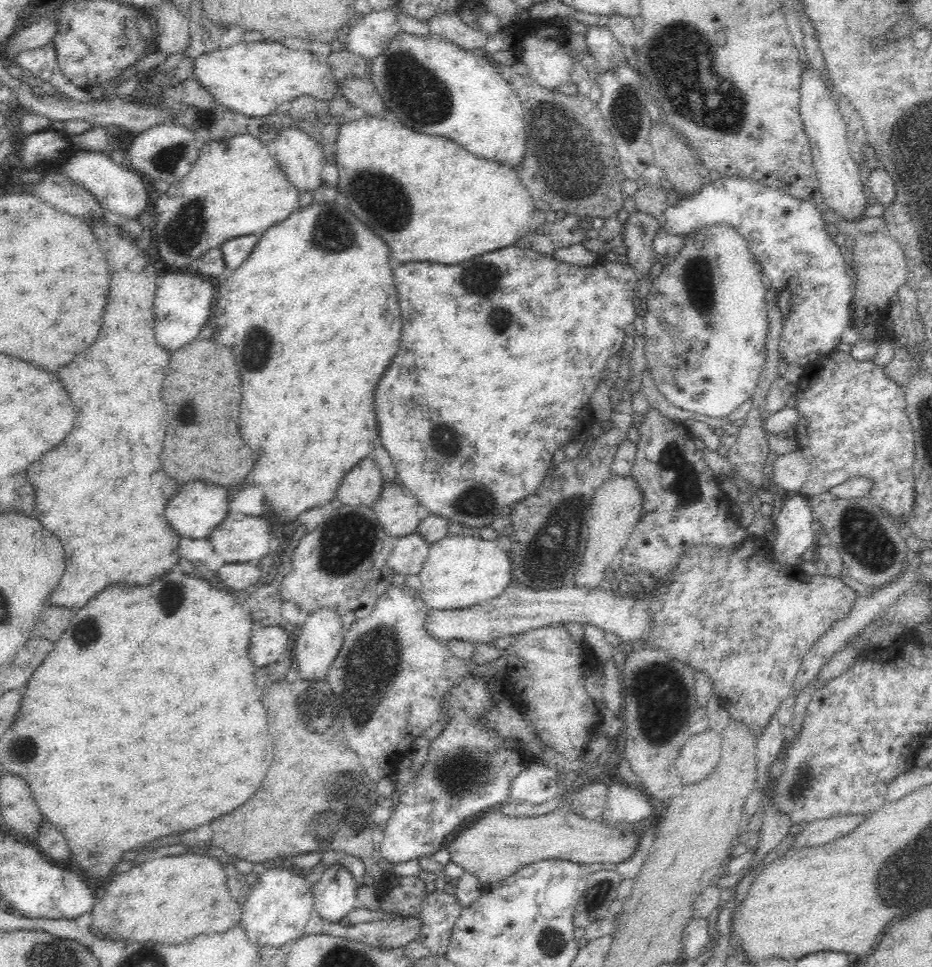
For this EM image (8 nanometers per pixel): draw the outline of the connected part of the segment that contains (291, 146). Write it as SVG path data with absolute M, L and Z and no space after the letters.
M297 126L278 130L276 154L281 171L300 193L313 192L322 184L322 166L328 162L320 144Z

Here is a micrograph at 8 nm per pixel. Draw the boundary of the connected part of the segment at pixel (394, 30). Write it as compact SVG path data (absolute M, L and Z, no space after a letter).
M394 9L372 10L356 17L344 46L347 51L370 60L386 50L392 38L400 32L403 30Z

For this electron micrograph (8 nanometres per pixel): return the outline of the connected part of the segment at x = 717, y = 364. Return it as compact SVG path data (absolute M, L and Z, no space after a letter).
M726 223L696 229L689 235L684 236L684 246L671 257L670 263L663 268L663 271L652 284L650 294L647 297L648 312L643 317L646 368L650 371L650 376L654 379L659 392L662 392L672 405L690 411L695 415L706 415L716 419L727 418L742 402L751 400L751 396L756 390L758 377L761 376L762 367L765 364L765 344L769 326L768 309L766 309L766 304L768 304L766 301L767 282L754 260L754 255L750 252L746 239L734 227L726 225Z

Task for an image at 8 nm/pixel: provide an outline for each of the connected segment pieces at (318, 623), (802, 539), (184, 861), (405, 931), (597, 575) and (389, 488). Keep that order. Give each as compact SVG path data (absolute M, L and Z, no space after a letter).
M318 608L309 613L302 628L297 632L291 653L298 664L298 672L304 680L324 680L327 678L331 662L338 656L343 645L346 629L339 614L333 608Z
M804 495L779 502L775 520L776 539L769 546L776 561L791 567L802 564L802 555L814 544L814 520Z
M182 854L182 856L164 856L156 860L142 862L128 872L116 874L106 886L102 898L99 898L91 910L92 932L111 938L112 942L122 942L125 946L134 942L166 942L180 944L186 938L194 938L198 934L224 932L238 925L241 919L242 907L226 886L226 874L216 858L198 856L198 854Z
M418 916L400 917L390 920L374 920L350 926L322 920L322 932L335 937L356 940L380 949L404 947L420 932L422 921Z
M611 474L593 494L588 520L587 547L584 562L578 567L574 583L580 587L595 589L602 586L601 582L607 577L606 570L617 555L628 544L630 533L642 512L642 489L631 474L620 476Z
M384 482L382 492L372 508L382 528L394 538L416 533L421 520L419 502L396 482Z

